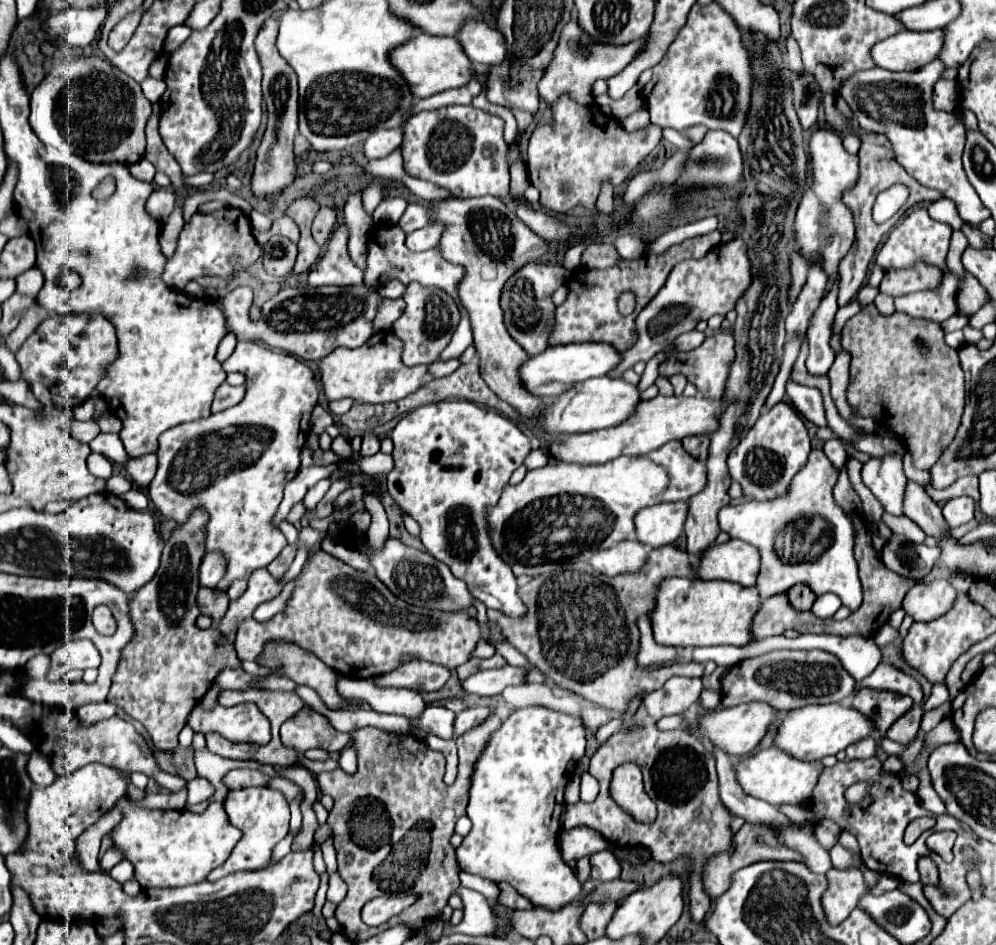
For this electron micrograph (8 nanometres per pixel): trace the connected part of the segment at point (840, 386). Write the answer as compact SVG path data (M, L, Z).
M840 350L836 356L832 368L828 370L828 380L830 380L830 396L844 420L854 418L854 410L850 408L846 400L846 386L848 386L848 354Z

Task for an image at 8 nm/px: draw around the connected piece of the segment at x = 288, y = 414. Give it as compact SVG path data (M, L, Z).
M238 342L234 354L222 368L226 373L242 372L246 376L246 396L228 410L204 420L174 426L160 434L160 446L156 450L158 472L148 488L158 512L176 524L184 524L196 508L204 508L210 516L206 526L206 550L220 552L226 558L226 574L216 584L218 594L226 594L234 580L248 580L256 568L268 566L288 544L284 534L272 526L272 518L278 510L286 482L292 480L300 468L300 450L310 430L308 418L320 394L314 374L304 362L284 352L270 352L256 342Z

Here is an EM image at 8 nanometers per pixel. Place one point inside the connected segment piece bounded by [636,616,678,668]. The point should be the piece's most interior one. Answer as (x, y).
(650, 654)

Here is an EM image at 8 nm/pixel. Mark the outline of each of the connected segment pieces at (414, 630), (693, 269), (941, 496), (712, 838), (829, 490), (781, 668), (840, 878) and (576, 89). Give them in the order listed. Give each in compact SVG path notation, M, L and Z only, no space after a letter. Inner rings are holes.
M318 550L310 560L306 560L302 572L296 578L294 592L290 594L286 608L280 614L272 616L266 622L258 622L254 618L246 618L244 622L240 622L236 638L238 658L256 660L262 648L278 638L294 642L308 652L314 652L324 664L328 664L336 672L342 672L348 678L374 678L396 670L404 662L404 658L426 660L440 666L456 668L470 660L470 652L480 640L480 626L476 620L468 618L468 612L436 612L410 606L404 600L396 598L376 578L376 574L360 572L334 558L332 554Z
M742 238L716 246L700 260L684 260L672 268L666 284L652 298L652 302L636 316L638 342L624 352L624 362L620 362L620 370L616 374L608 374L610 378L622 378L622 374L632 368L636 362L648 362L652 356L670 346L680 334L696 328L700 320L708 320L714 314L726 314L734 310L736 300L746 292L752 282L750 260L746 256L746 246Z
M976 476L958 478L952 486L944 488L944 490L936 490L931 486L931 483L928 483L926 492L931 498L934 498L936 502L950 500L950 498L956 498L956 496L968 496L968 498L972 498L974 502L980 500L980 494L978 494L978 478L976 478Z
M648 694L636 714L632 714L630 718L632 722L636 722L636 730L622 728L614 732L590 758L588 772L600 782L598 798L590 804L578 802L566 806L562 816L562 828L570 830L576 826L590 826L614 846L648 848L654 860L684 858L690 866L688 874L696 874L696 866L702 868L708 856L728 850L734 836L728 828L732 816L718 798L718 776L712 752L706 750L706 746L688 730L658 730L654 720L650 720L648 716ZM624 762L636 762L642 772L646 772L648 788L662 788L662 794L650 794L654 796L654 802L658 806L658 816L650 824L630 818L630 814L624 812L608 792L614 768Z
M812 450L806 466L794 476L786 496L772 502L724 506L718 514L720 530L748 542L760 552L756 588L760 598L782 594L794 584L806 584L816 594L834 592L852 612L862 604L858 564L854 560L854 532L848 514L834 504L833 488L839 472L822 450Z
M774 650L756 658L748 658L728 670L726 678L722 680L722 704L728 708L760 700L778 712L788 712L808 704L844 702L854 694L854 684L854 678L830 652Z
M832 868L828 870L826 878L828 878L828 890L820 900L828 924L836 926L842 920L846 920L848 914L856 908L856 902L864 894L866 886L862 872L858 868L844 868L844 870Z
M576 16L570 18L570 22L564 26L564 30L560 32L556 50L552 54L552 66L548 66L548 72L542 76L540 84L538 84L538 94L540 98L552 106L556 102L556 98L560 98L562 94L572 94L572 98L576 98L576 102L584 102L588 106L594 104L594 98L590 94L592 84L598 78L612 78L618 72L622 72L638 54L638 50L642 50L648 42L648 34L646 38L638 38L636 42L628 42L624 46L612 46L612 44L600 44L600 42L592 42L592 38L588 38L588 34L584 34L584 30L580 30L580 24L576 22Z

